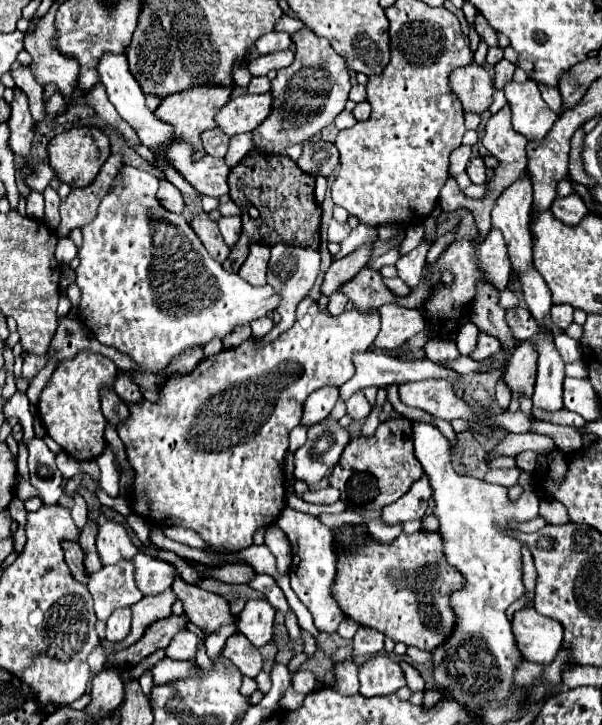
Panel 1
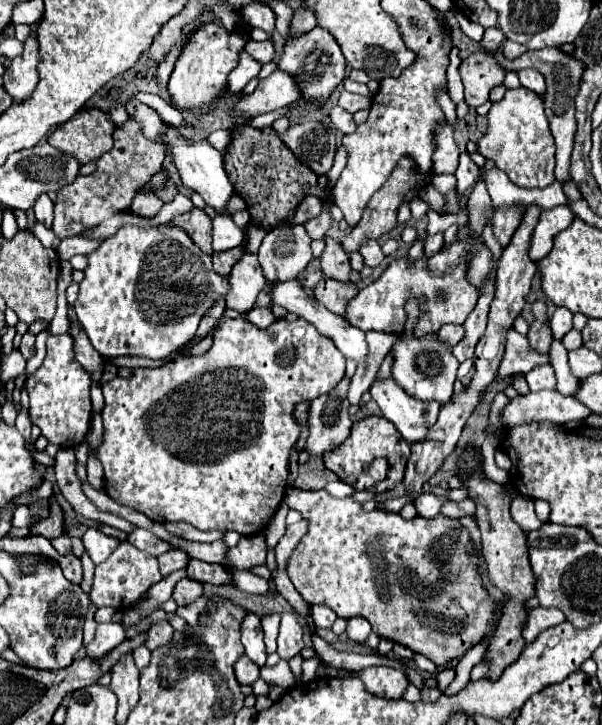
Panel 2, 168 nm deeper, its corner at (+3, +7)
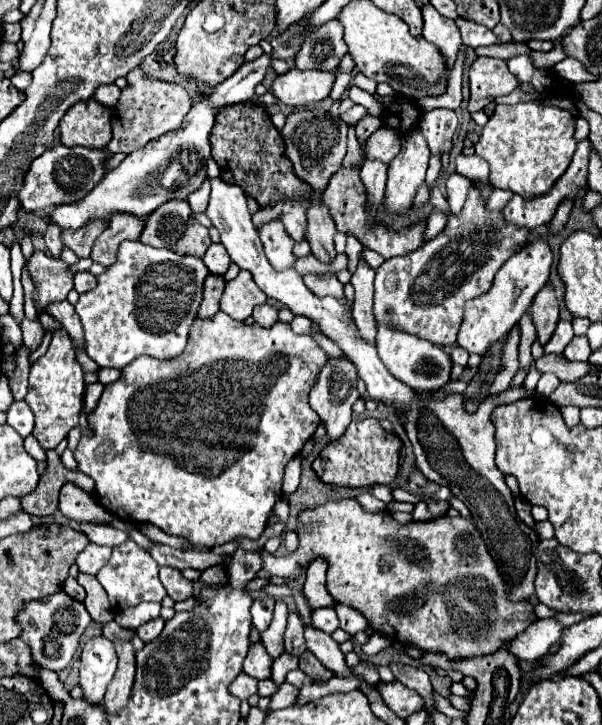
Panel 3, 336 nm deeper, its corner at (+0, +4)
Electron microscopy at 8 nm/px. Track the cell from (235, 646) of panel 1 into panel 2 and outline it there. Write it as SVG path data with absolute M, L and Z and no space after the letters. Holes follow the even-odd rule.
M246 655L234 665L236 669L236 679L240 685L252 685L260 677L260 667L254 665Z

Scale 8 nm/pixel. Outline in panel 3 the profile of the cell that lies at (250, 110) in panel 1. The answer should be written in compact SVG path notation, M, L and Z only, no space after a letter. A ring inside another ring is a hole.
M291 68L279 74L271 84L271 94L287 106L307 106L329 96L335 76L331 72L319 70L297 70Z

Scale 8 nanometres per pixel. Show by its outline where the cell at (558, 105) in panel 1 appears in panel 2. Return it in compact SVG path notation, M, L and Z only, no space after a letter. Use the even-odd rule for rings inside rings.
M518 69L516 73L520 77L520 83L526 89L530 89L534 93L540 93L540 95L546 93L546 81L544 81L544 75L540 71L536 71L536 69Z

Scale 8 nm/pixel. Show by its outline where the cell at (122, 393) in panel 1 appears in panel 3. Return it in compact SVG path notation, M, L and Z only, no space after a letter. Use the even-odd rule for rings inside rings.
M101 382L87 384L87 388L85 388L85 406L83 406L85 414L91 414L91 412L93 412L93 408L97 406L97 402L99 402L99 398L101 398L103 388L105 388L105 384L101 384Z

